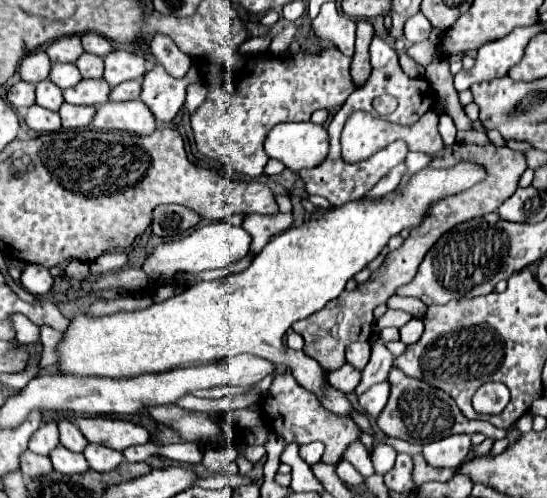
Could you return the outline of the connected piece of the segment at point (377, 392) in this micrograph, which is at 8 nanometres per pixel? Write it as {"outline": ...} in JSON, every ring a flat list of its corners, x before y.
{"outline":[[381,382,381,384,369,388,365,394,359,396,359,408,361,408,371,420,375,420,375,418,381,414,381,410,385,408,387,400,389,400,389,390,391,390,391,388,389,388,389,382]]}

